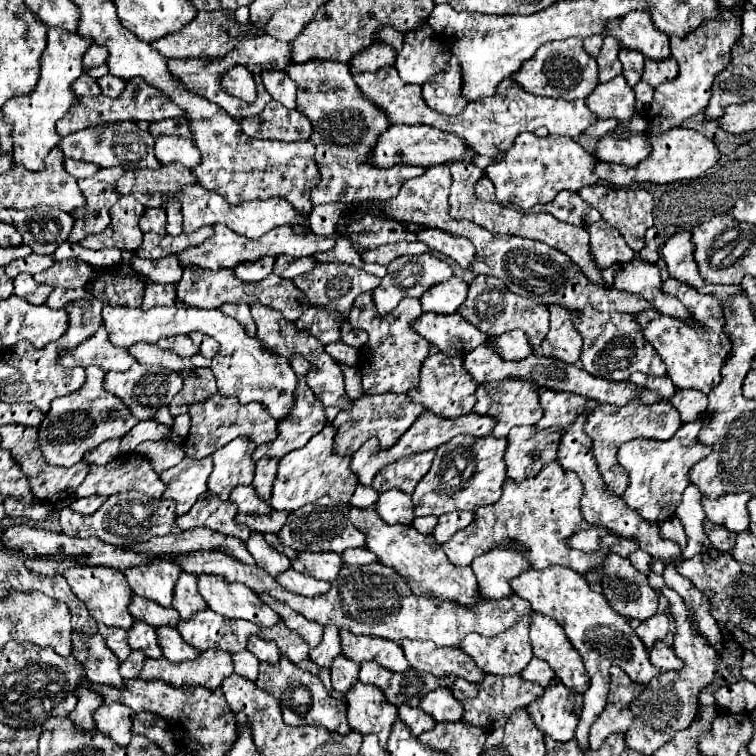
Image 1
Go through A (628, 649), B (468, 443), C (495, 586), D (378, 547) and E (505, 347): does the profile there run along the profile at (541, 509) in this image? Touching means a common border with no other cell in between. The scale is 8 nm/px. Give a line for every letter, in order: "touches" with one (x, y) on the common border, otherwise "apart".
A: touches (558, 565)
B: touches (495, 501)
C: touches (488, 551)
D: touches (449, 559)
E: apart

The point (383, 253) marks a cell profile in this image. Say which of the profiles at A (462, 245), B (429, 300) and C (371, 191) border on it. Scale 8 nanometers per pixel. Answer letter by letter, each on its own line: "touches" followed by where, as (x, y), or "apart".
A: touches (424, 243)
B: apart
C: apart

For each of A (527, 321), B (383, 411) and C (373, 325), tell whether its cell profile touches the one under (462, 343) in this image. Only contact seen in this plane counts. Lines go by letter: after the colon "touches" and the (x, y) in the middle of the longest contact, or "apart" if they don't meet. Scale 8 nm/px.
A: touches (472, 324)
B: apart
C: touches (420, 334)

